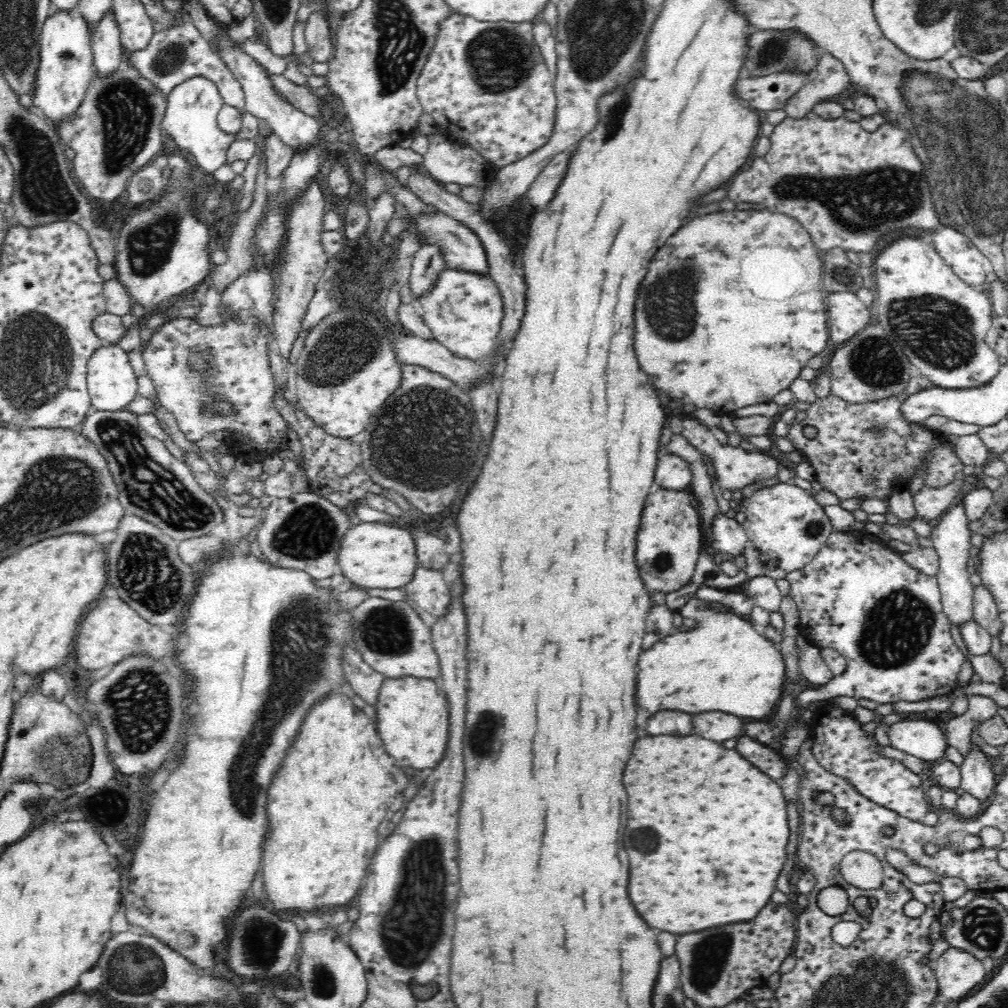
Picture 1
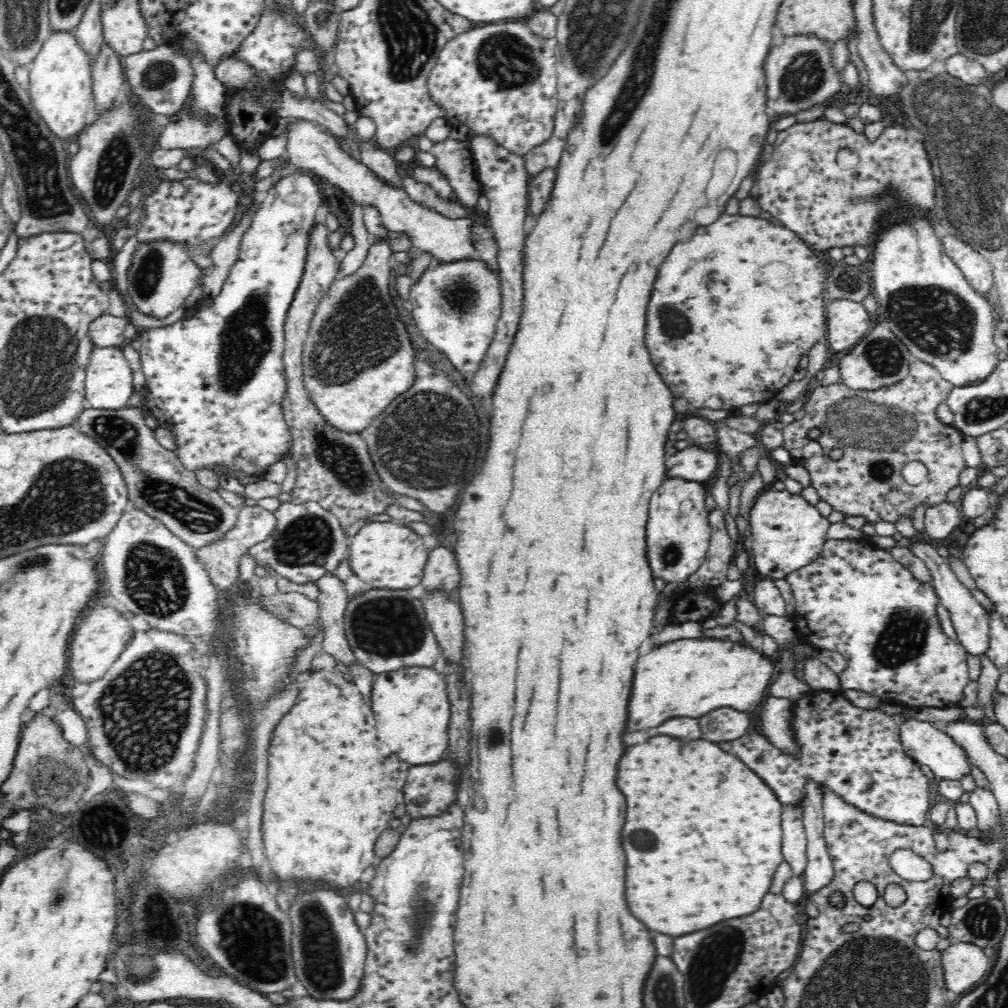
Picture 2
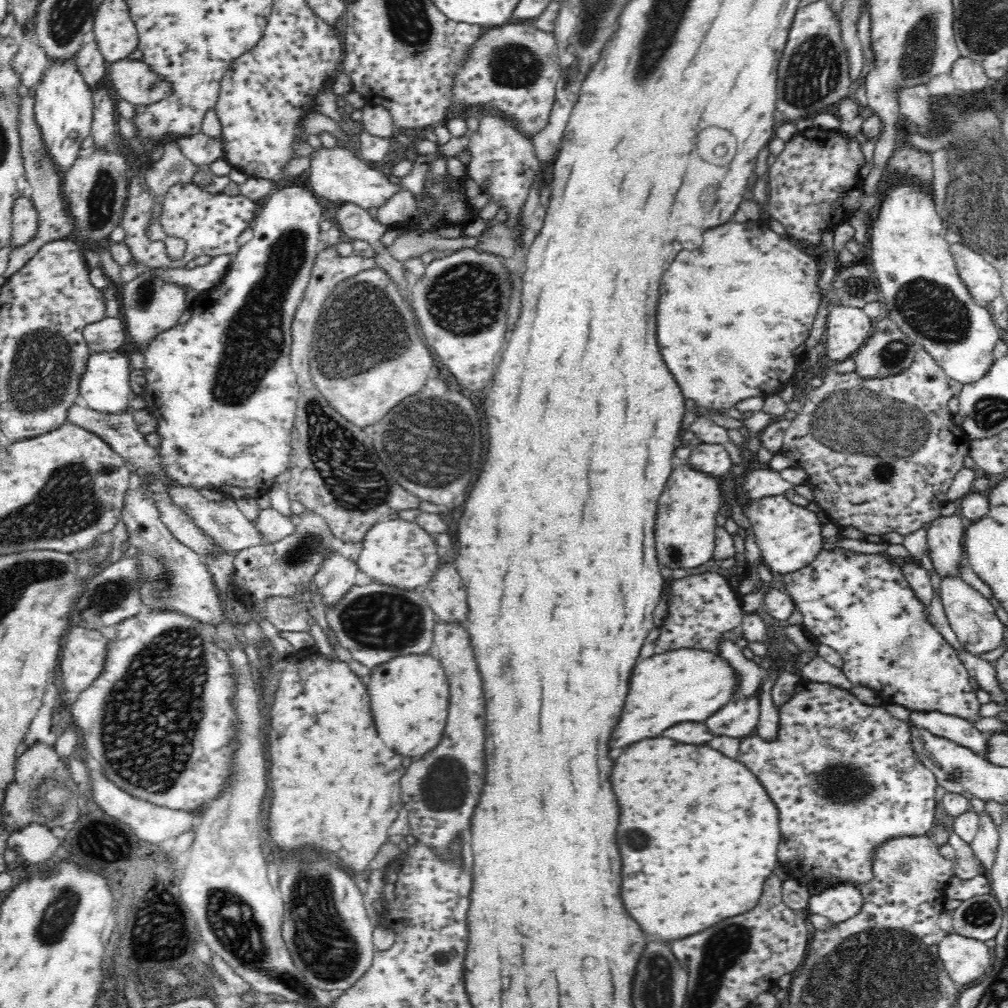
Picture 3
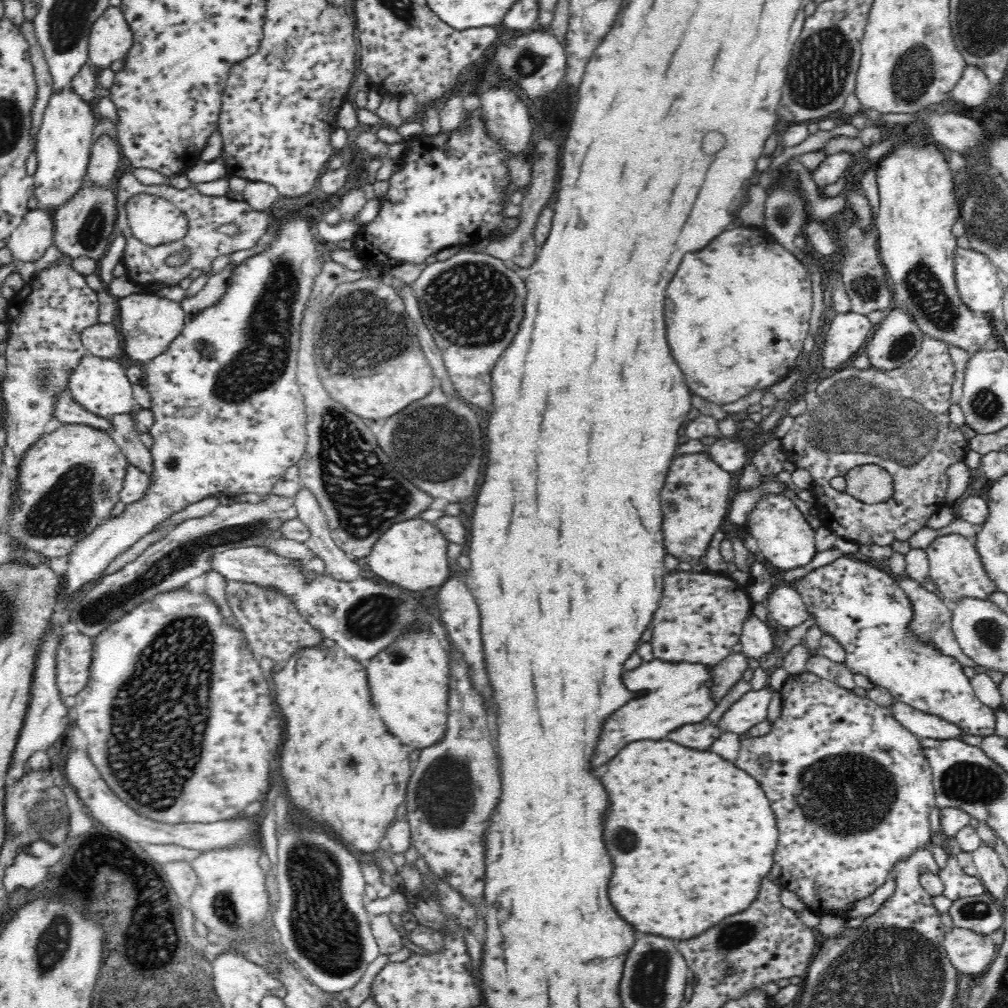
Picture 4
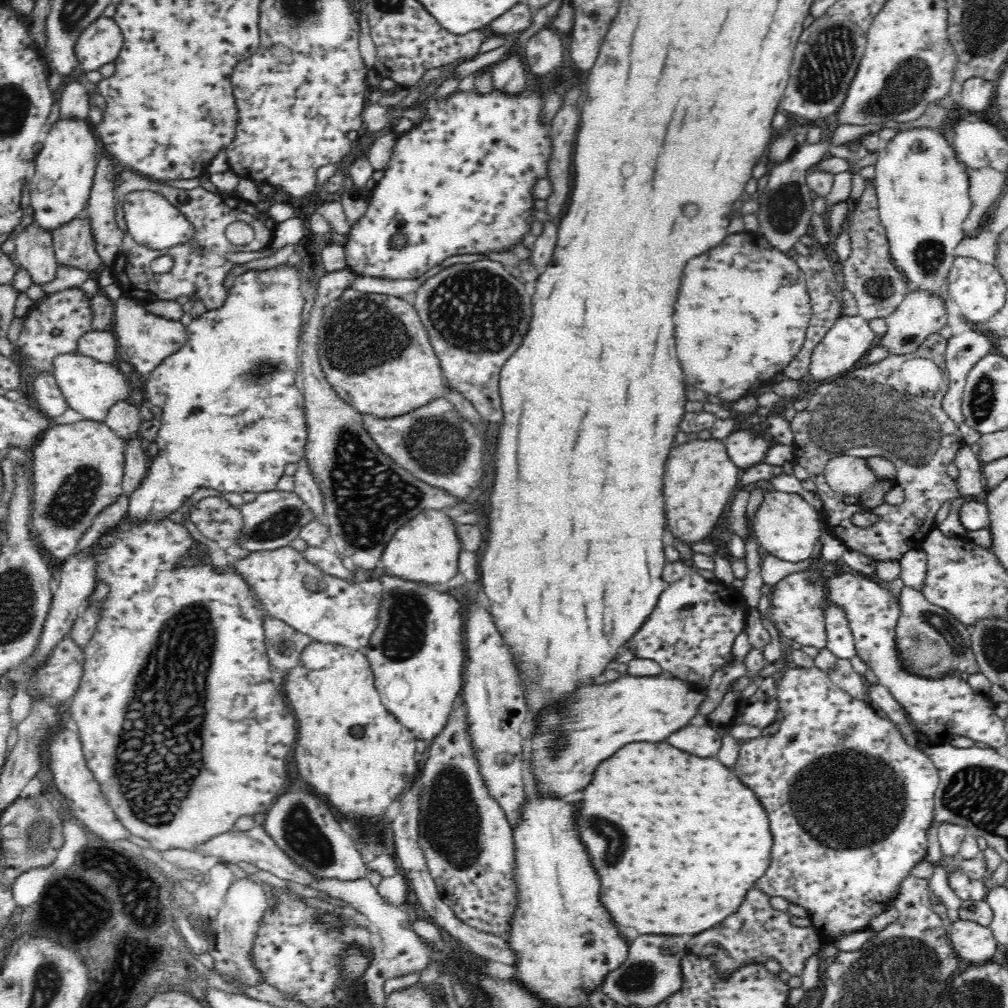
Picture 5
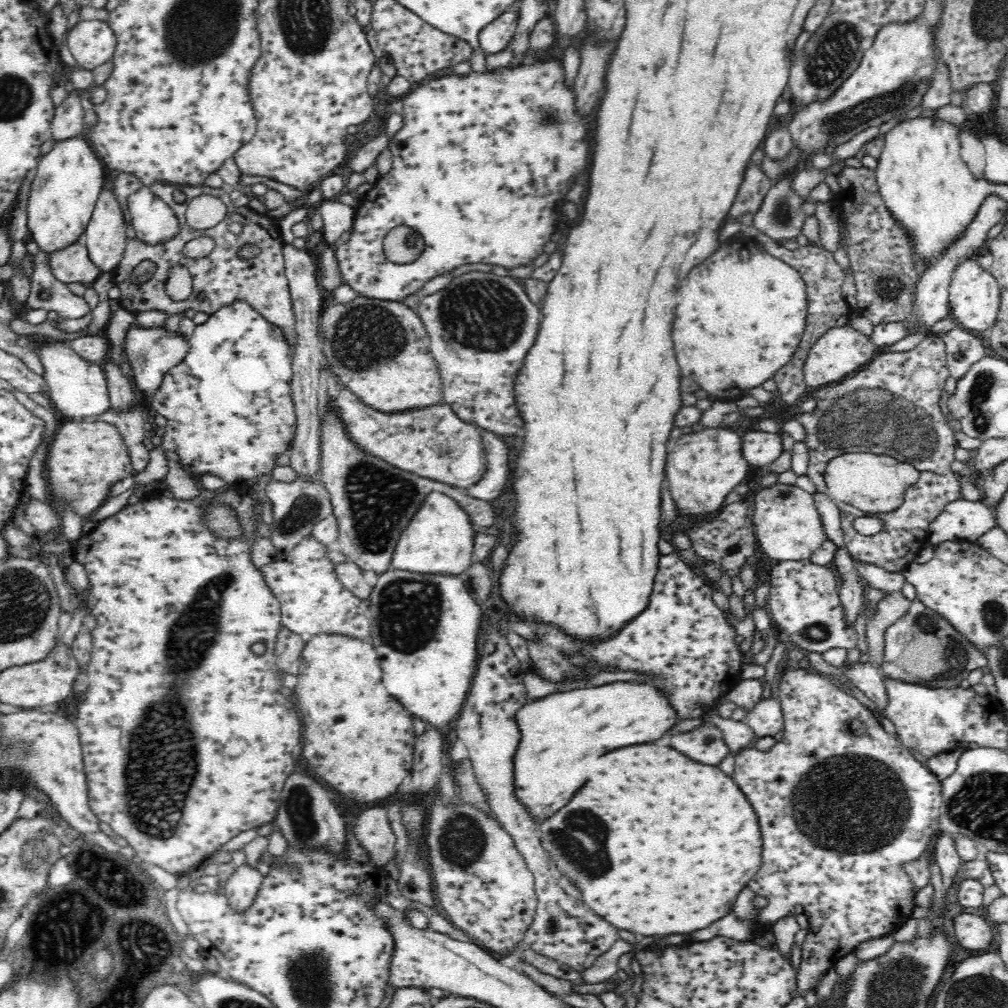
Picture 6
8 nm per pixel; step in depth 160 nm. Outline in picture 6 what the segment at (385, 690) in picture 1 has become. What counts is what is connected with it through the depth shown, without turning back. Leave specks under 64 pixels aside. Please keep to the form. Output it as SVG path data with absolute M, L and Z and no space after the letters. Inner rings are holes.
M389 568L386 572L379 575L378 584L371 590L367 599L370 603L368 616L370 617L372 648L374 648L376 659L378 659L379 670L381 670L382 674L382 684L384 688L386 688L386 692L405 708L405 711L411 718L416 718L416 720L432 726L435 730L442 730L441 728L444 728L450 720L458 717L464 699L466 698L476 663L478 662L478 648L476 648L476 643L478 628L481 624L482 611L480 610L480 606L476 604L476 600L472 598L472 588L466 590L464 582L460 582L458 578L452 578L452 576L414 574L413 572L400 572L400 570Z

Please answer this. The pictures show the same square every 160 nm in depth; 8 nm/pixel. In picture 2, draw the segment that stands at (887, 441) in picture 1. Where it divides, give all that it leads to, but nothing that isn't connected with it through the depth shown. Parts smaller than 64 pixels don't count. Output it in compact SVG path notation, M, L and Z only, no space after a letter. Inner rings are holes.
M916 359L910 363L908 376L900 383L874 392L854 390L854 398L860 395L876 406L900 408L902 412L912 414L912 418L916 420L916 430L912 438L892 450L892 454L884 454L884 458L876 458L876 454L866 454L866 448L844 444L840 438L832 436L832 430L826 424L828 412L832 412L838 402L852 398L852 390L841 382L822 385L812 391L803 406L805 416L784 426L783 445L790 451L793 464L810 471L811 486L834 511L842 512L846 517L863 516L870 524L880 520L895 523L898 516L913 518L914 508L918 504L927 507L945 501L947 492L959 484L960 474L967 467L961 447L964 434L952 425L943 424L935 413L952 387L953 384L944 380L934 366ZM817 426L824 428L823 434L818 439L810 439L808 430ZM834 448L842 449L842 458L830 458L828 454ZM910 461L920 461L926 465L927 476L920 484L908 484L902 478L902 467Z

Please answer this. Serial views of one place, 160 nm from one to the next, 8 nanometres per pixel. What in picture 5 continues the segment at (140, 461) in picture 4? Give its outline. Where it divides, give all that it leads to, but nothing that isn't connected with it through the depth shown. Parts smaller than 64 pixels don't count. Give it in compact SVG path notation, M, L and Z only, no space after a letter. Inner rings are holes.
M118 402L110 408L103 423L109 426L124 443L142 439L138 432L142 417L138 415L138 411L139 407L132 402Z

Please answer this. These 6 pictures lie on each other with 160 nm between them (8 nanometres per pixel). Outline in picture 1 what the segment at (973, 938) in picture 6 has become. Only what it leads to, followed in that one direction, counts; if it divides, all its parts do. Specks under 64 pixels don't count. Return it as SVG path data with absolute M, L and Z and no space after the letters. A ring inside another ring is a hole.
M948 948L929 965L937 980L938 994L945 1001L962 1000L986 978L982 961L957 948Z

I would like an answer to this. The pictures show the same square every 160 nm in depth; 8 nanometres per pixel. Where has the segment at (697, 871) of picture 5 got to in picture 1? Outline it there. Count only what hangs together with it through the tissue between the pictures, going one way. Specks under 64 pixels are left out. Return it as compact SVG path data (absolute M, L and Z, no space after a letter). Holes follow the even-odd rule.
M662 734L662 736L646 736L638 740L632 752L632 760L628 762L628 768L624 772L624 786L628 792L628 826L624 834L624 844L630 856L630 898L638 908L640 916L650 926L668 930L672 934L688 934L712 926L750 922L754 916L758 916L758 912L768 904L768 898L772 898L772 894L776 892L778 876L782 874L784 864L788 862L788 842L792 836L792 830L788 826L784 792L770 776L766 776L754 764L744 760L736 750L722 748L720 744L700 738L698 734L688 734L688 736Z

